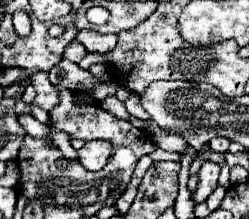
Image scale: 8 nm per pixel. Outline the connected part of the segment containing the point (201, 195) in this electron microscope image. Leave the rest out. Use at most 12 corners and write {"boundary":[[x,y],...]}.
{"boundary":[[208,143],[200,147],[196,203],[206,201],[218,185],[220,165],[204,159]]}

